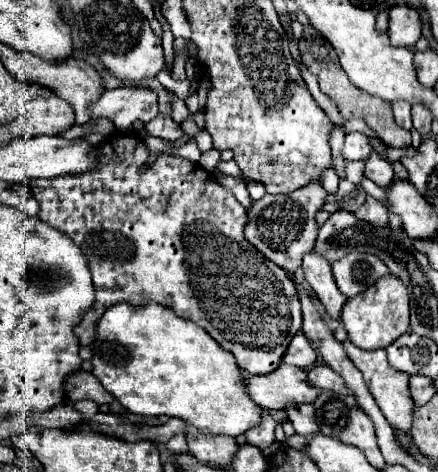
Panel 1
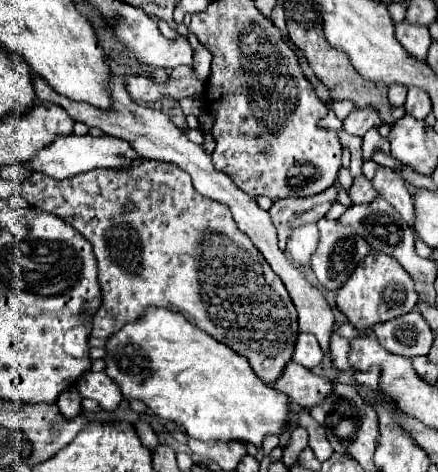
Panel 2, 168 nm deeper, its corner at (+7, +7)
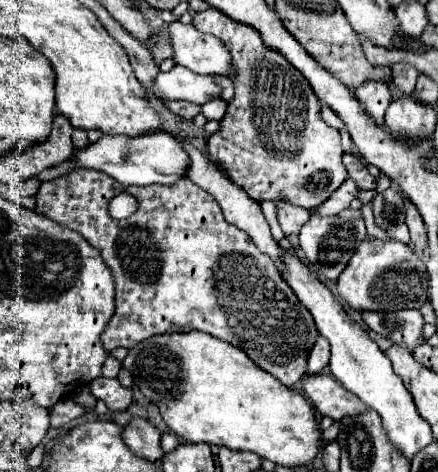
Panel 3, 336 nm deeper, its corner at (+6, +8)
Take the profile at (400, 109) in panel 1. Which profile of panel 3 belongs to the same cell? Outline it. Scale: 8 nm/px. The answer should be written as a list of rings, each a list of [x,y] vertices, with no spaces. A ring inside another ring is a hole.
[[[394,64],[392,66],[392,82],[398,86],[398,90],[406,96],[410,96],[414,92],[416,86],[416,78],[418,78],[418,70],[410,64]]]

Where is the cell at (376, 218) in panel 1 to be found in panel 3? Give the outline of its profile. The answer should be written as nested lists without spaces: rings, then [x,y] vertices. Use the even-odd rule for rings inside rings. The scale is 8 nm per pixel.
[[[354,150],[344,152],[344,166],[348,170],[348,176],[358,184],[360,190],[374,190],[376,188],[376,180],[370,176],[368,172],[368,164],[366,160],[358,158],[358,154]]]

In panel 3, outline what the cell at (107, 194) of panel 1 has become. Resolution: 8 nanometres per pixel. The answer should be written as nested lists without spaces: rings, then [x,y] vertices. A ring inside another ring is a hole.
[[[76,168],[68,176],[44,182],[40,186],[36,194],[36,212],[80,232],[110,266],[116,282],[116,312],[102,334],[106,352],[120,346],[132,348],[138,342],[158,334],[190,332],[192,328],[238,346],[262,370],[270,372],[290,388],[308,374],[306,360],[318,338],[318,328],[310,312],[282,280],[272,258],[260,252],[246,232],[226,222],[218,202],[188,178],[182,180],[182,184],[174,184],[174,188],[160,184],[124,188],[102,170]],[[122,192],[134,196],[138,200],[138,208],[132,216],[114,220],[108,212],[108,204]]]

